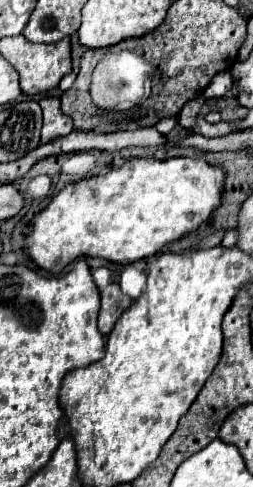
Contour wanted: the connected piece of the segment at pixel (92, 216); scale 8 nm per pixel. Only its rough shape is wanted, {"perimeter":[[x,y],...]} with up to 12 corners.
{"perimeter":[[132,157],[68,183],[24,253],[62,273],[134,263],[198,229],[224,171]]}

